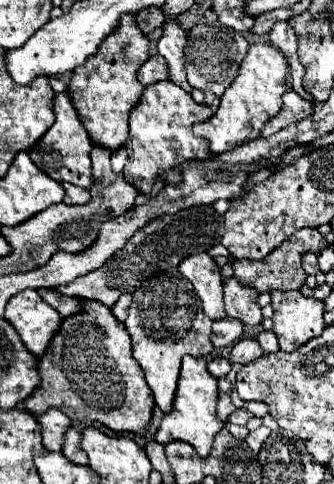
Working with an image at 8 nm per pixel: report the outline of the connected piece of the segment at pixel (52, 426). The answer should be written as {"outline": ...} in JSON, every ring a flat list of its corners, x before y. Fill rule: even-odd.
{"outline":[[51,408,45,414,35,416,39,426,41,426,41,436,43,436,43,446,53,452,61,452,63,444,63,434,71,426,71,420,57,408]]}

